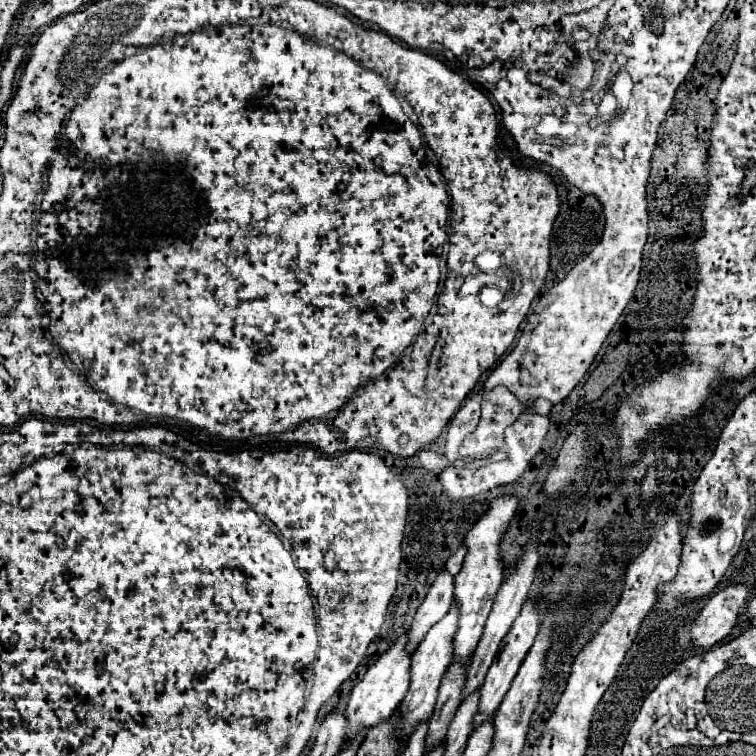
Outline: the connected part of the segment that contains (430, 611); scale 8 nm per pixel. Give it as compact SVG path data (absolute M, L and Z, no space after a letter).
M445 568L439 570L435 582L431 584L425 600L421 602L421 606L415 614L415 622L411 626L411 636L409 636L409 652L417 650L421 638L429 632L429 628L447 614L451 602L455 600L453 582L455 582L455 578Z

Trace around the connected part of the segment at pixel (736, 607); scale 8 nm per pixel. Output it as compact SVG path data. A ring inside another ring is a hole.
M729 584L715 592L693 624L693 642L703 648L711 648L721 642L737 624L739 610L747 606L749 594L751 592L745 584Z

